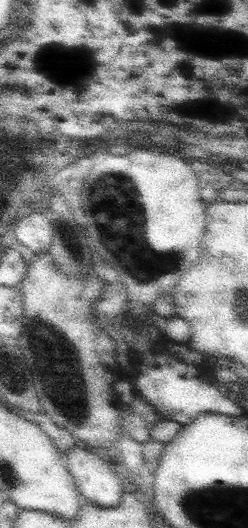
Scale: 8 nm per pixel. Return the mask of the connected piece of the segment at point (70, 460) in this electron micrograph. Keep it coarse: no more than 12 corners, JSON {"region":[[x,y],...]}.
{"region":[[71,445],[65,461],[87,503],[115,507],[125,487],[115,465]]}

